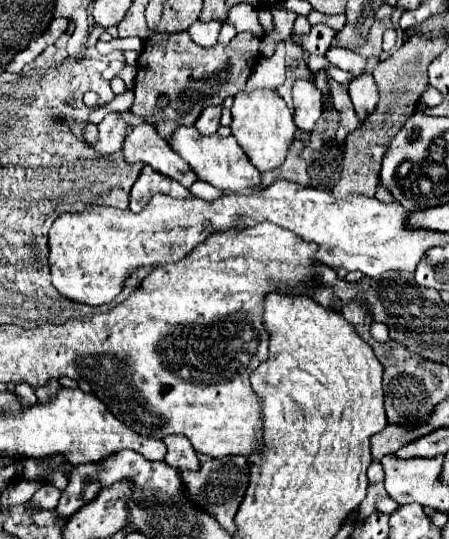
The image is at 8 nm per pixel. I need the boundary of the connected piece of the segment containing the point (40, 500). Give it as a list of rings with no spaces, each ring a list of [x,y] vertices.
[[[46,484],[46,486],[42,486],[42,488],[32,496],[30,504],[32,504],[34,508],[38,508],[38,510],[54,510],[54,506],[58,504],[58,498],[60,498],[60,490],[54,488],[54,486],[50,486],[50,484]]]

